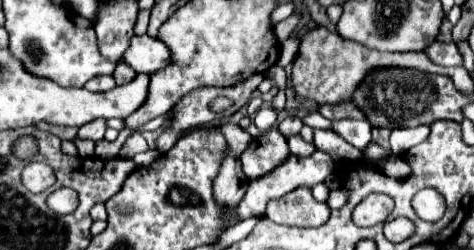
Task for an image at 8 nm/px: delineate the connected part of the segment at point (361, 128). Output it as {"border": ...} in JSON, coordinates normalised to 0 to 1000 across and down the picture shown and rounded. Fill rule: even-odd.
{"border":[[[745,472],[698,480],[698,520],[719,552],[728,552],[749,592],[757,592],[762,608],[783,568],[783,504],[770,480],[745,480]]]}

